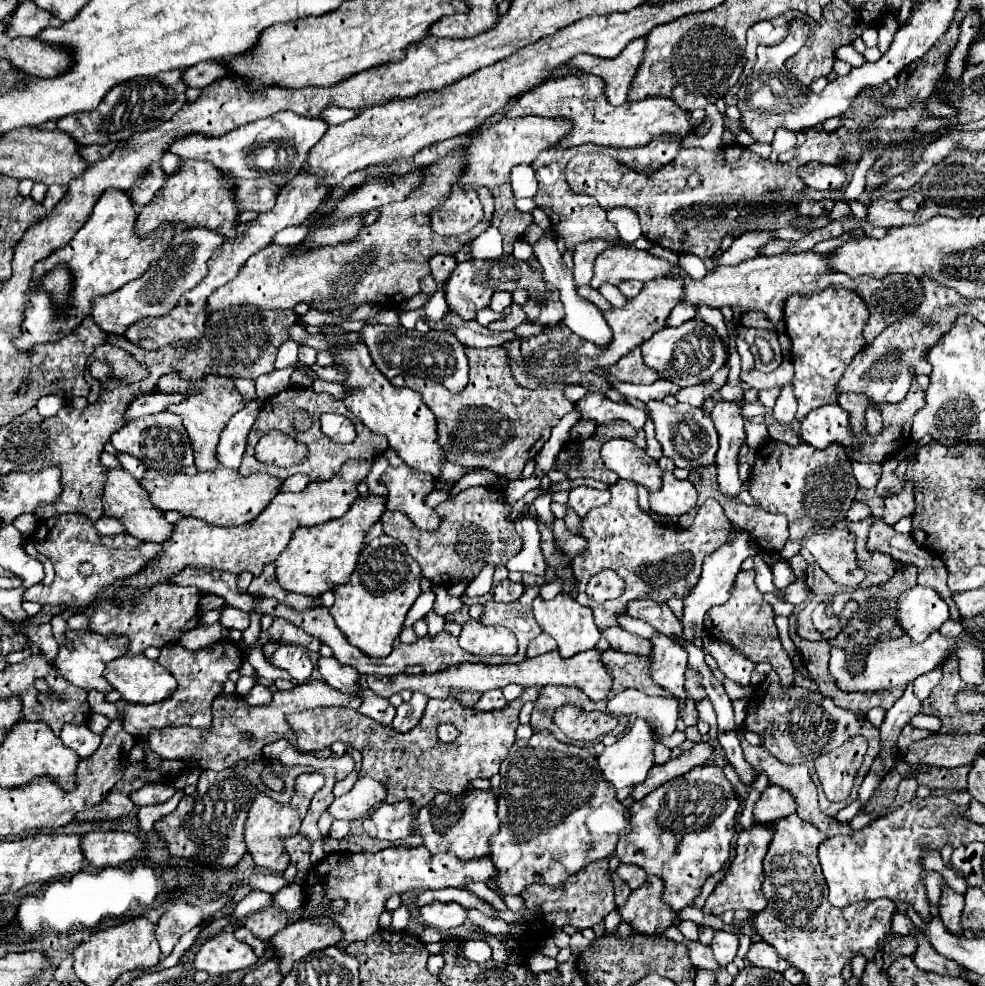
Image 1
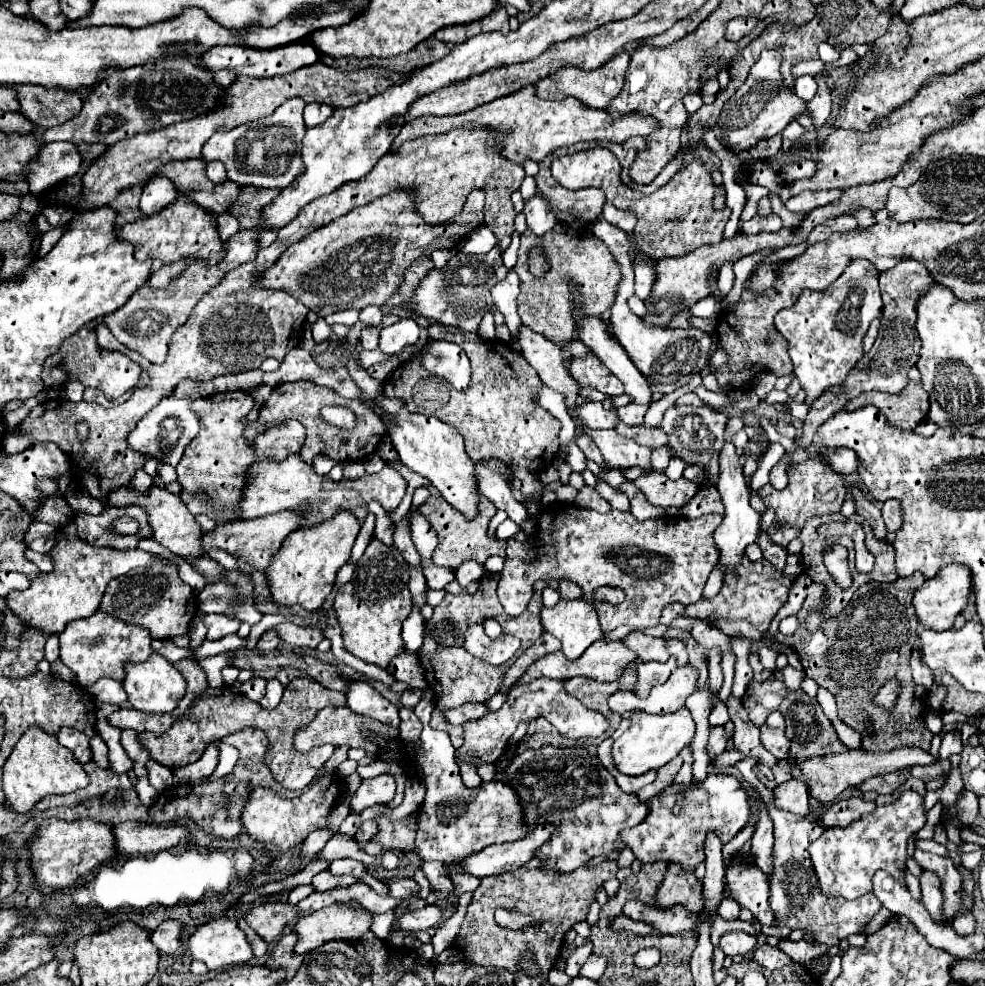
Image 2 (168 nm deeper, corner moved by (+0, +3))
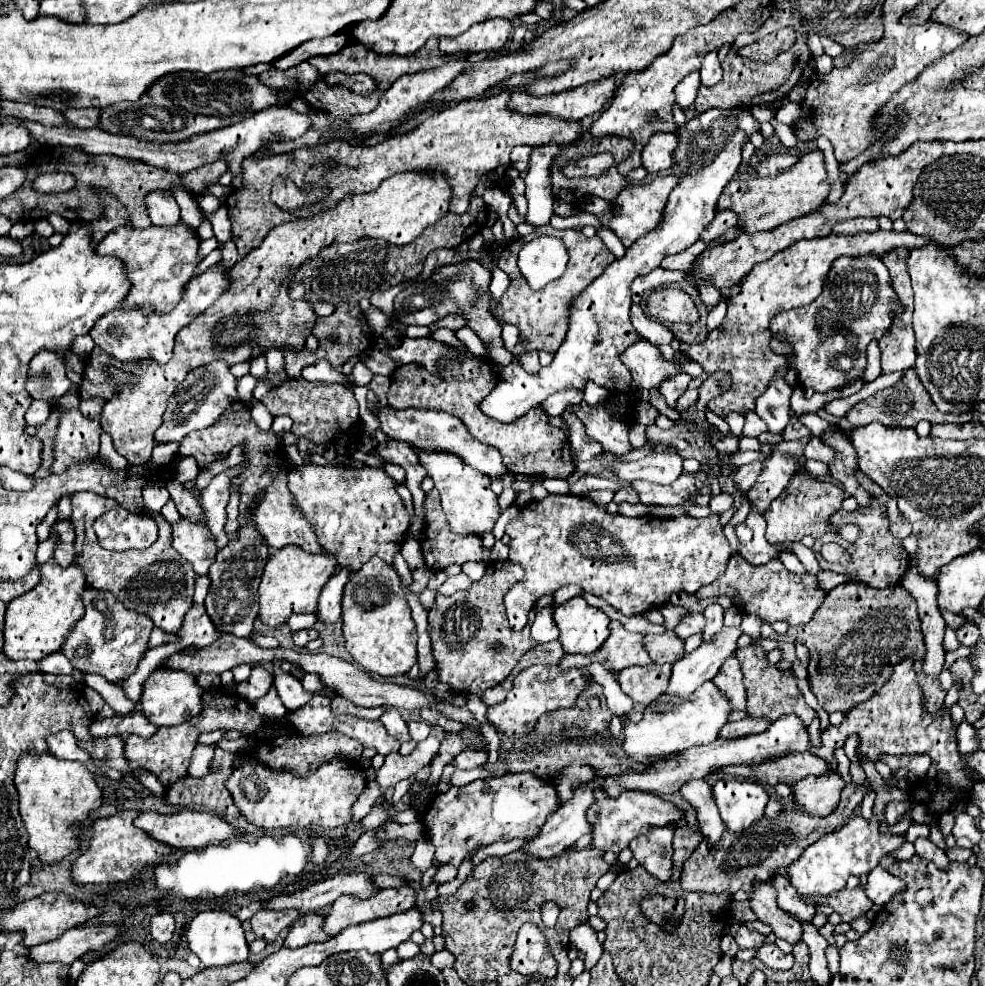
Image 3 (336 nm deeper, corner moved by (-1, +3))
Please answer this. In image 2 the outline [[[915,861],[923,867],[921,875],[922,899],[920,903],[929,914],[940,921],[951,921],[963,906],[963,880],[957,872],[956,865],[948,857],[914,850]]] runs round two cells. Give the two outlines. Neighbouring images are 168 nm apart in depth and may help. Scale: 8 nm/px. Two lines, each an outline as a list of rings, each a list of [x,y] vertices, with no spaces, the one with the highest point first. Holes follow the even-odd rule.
[[[920,849],[914,850],[915,861],[923,867],[923,870],[933,873],[940,882],[942,893],[942,914],[946,920],[953,920],[963,906],[963,880],[957,872],[956,865],[948,857],[940,857],[937,854],[926,853]]]
[[[924,870],[919,882],[921,883],[922,891],[920,903],[927,908],[929,914],[936,920],[946,921],[942,914],[942,893],[939,879],[930,871]]]

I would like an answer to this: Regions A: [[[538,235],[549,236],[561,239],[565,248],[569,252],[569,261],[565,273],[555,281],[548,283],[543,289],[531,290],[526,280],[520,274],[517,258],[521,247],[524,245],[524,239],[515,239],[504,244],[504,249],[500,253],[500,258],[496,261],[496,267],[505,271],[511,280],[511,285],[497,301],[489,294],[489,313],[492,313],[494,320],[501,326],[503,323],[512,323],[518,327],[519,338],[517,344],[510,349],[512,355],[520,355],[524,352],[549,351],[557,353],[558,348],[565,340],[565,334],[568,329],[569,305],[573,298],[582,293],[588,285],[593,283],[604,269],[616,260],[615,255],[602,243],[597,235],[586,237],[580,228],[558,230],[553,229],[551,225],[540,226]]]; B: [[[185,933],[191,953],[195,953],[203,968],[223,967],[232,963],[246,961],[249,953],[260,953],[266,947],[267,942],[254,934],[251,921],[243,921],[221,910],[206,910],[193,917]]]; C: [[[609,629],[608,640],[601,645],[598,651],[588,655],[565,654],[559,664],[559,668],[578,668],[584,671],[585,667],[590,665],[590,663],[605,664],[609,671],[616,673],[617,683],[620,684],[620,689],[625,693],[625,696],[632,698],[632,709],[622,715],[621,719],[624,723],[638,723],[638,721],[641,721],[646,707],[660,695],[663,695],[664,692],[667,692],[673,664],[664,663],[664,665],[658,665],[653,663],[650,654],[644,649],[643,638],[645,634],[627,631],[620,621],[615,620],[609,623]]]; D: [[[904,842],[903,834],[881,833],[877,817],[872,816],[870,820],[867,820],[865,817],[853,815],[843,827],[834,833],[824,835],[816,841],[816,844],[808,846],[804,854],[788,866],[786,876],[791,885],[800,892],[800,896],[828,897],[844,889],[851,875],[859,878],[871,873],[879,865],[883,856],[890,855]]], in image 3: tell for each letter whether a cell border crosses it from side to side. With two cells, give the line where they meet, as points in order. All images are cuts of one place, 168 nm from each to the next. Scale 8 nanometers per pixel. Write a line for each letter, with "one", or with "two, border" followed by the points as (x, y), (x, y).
A: one
B: two, border (243, 922), (241, 924), (244, 938), (250, 951)
C: two, border (653, 664), (631, 665), (620, 669), (616, 673)
D: one

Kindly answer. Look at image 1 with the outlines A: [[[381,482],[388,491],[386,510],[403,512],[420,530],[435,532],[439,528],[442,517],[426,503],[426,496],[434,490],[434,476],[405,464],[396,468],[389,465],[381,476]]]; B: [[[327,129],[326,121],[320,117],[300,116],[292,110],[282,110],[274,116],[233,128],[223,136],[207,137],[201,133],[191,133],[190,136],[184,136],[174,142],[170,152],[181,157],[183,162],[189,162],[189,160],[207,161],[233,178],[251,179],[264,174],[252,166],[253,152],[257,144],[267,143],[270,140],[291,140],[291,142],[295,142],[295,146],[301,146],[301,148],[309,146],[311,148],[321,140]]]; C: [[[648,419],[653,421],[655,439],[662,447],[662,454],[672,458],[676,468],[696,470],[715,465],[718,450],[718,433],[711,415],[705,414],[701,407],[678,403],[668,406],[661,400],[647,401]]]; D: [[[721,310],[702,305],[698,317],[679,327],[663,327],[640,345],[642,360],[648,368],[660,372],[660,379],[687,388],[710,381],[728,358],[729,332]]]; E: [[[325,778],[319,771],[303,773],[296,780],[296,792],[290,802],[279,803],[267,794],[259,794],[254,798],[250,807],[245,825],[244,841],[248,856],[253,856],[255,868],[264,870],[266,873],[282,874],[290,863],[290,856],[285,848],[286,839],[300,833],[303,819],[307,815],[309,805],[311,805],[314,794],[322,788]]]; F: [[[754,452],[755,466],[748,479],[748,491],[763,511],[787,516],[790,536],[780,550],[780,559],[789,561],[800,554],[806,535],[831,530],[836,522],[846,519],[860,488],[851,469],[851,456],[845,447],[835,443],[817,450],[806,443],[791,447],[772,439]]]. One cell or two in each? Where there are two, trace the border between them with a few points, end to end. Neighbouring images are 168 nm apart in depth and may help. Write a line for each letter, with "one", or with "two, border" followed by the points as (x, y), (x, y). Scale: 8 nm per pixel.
A: one
B: one
C: one
D: two, border (697, 318), (702, 319), (714, 329), (714, 332), (723, 341), (726, 351)
E: one
F: one

